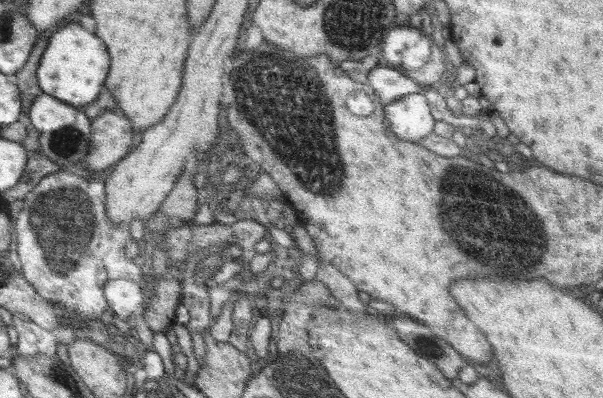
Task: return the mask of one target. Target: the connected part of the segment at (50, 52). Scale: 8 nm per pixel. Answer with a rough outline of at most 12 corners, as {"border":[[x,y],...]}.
{"border":[[72,21],[49,37],[42,93],[81,108],[97,99],[111,59]]}

